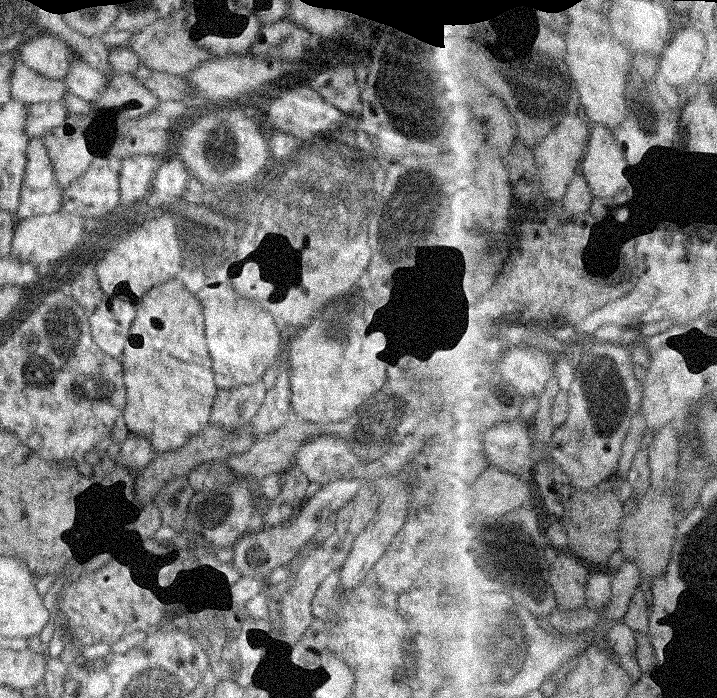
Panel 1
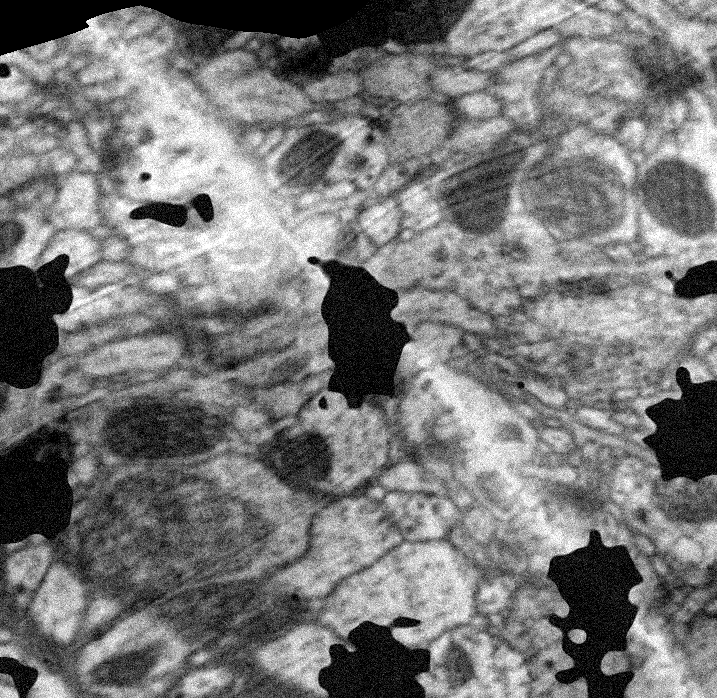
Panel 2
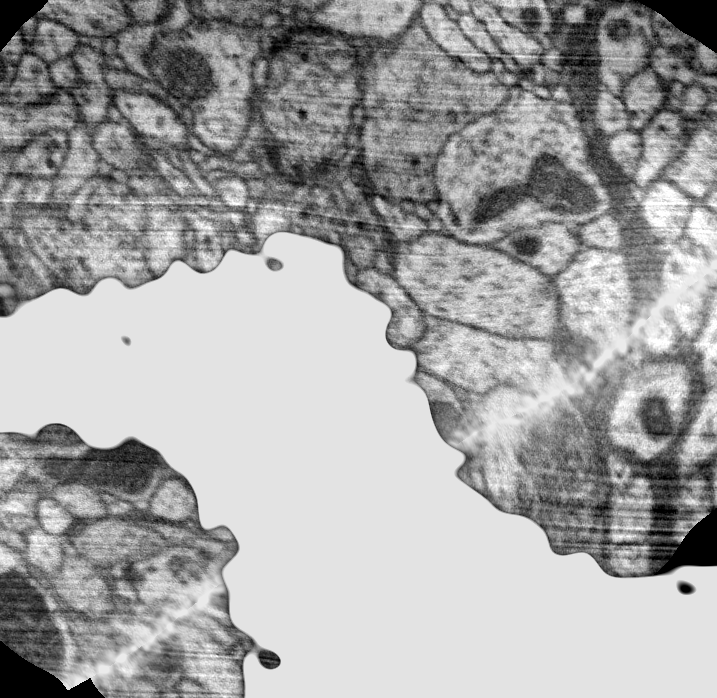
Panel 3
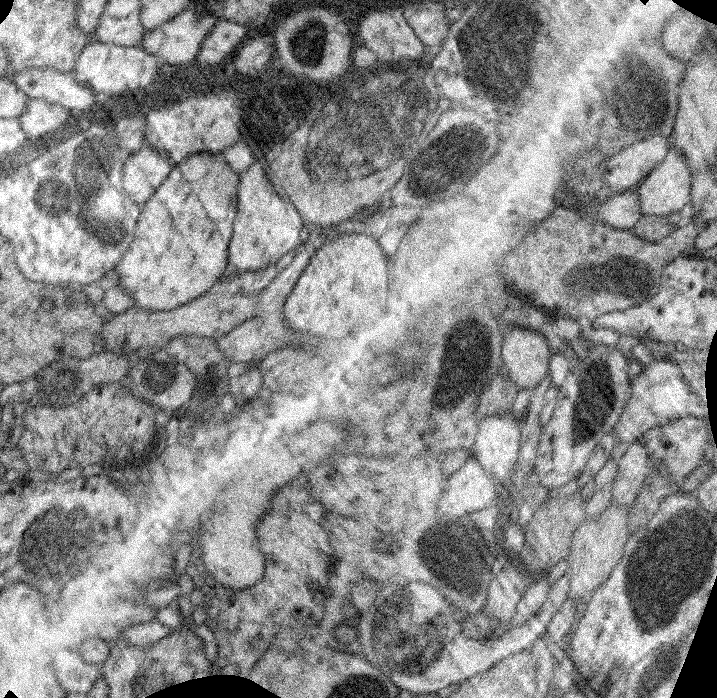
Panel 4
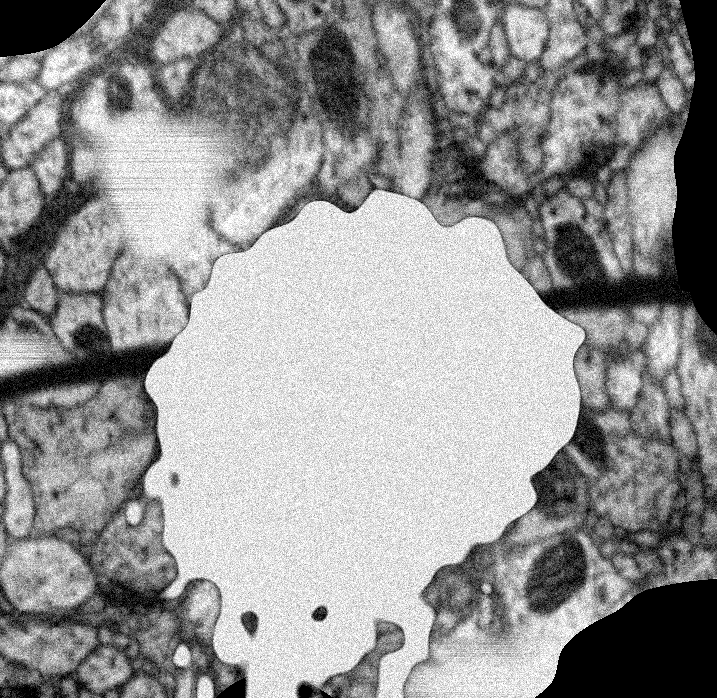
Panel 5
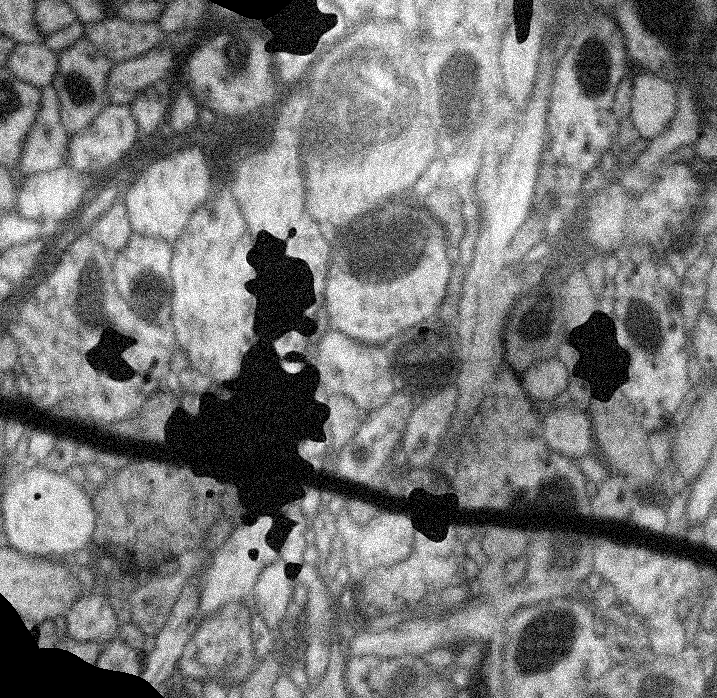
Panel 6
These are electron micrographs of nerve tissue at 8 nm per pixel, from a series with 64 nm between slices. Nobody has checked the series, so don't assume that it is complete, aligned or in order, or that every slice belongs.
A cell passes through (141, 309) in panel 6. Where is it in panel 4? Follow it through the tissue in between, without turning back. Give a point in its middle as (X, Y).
(144, 170)

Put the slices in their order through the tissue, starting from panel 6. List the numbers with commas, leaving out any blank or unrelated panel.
6, 5, 3, 2, 1, 4

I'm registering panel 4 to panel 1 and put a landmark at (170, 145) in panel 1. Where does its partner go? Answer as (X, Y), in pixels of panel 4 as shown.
(260, 17)

